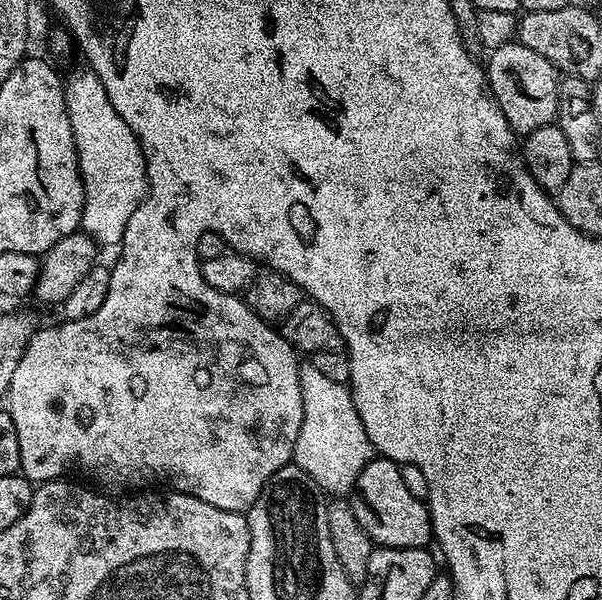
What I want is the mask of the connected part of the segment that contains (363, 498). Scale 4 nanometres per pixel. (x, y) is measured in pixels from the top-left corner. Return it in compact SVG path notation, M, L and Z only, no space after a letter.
M375 457L364 465L349 500L351 509L356 513L356 521L368 533L368 537L378 547L426 547L431 542L432 532L430 529L430 509L421 498L418 499L410 492L406 479L402 476L403 468L391 459Z

